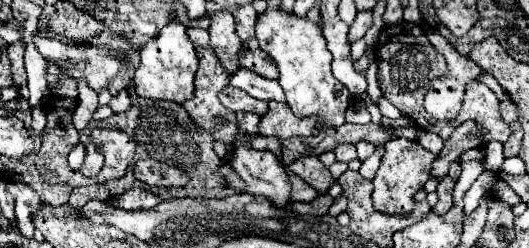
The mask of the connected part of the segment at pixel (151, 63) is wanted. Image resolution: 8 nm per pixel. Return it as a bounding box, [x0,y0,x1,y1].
[135,21,197,105]

